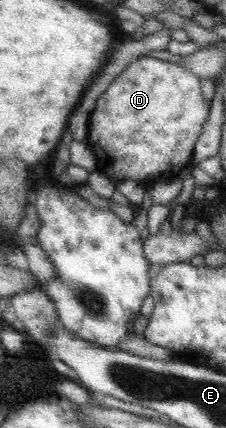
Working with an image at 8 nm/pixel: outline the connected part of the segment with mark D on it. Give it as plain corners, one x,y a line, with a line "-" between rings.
140,56
111,82
101,94
90,115
86,142
95,155
97,170
106,174
115,184
134,180
142,185
163,182
179,176
192,163
194,146
208,119
210,104
203,98
201,79
179,63
151,56

